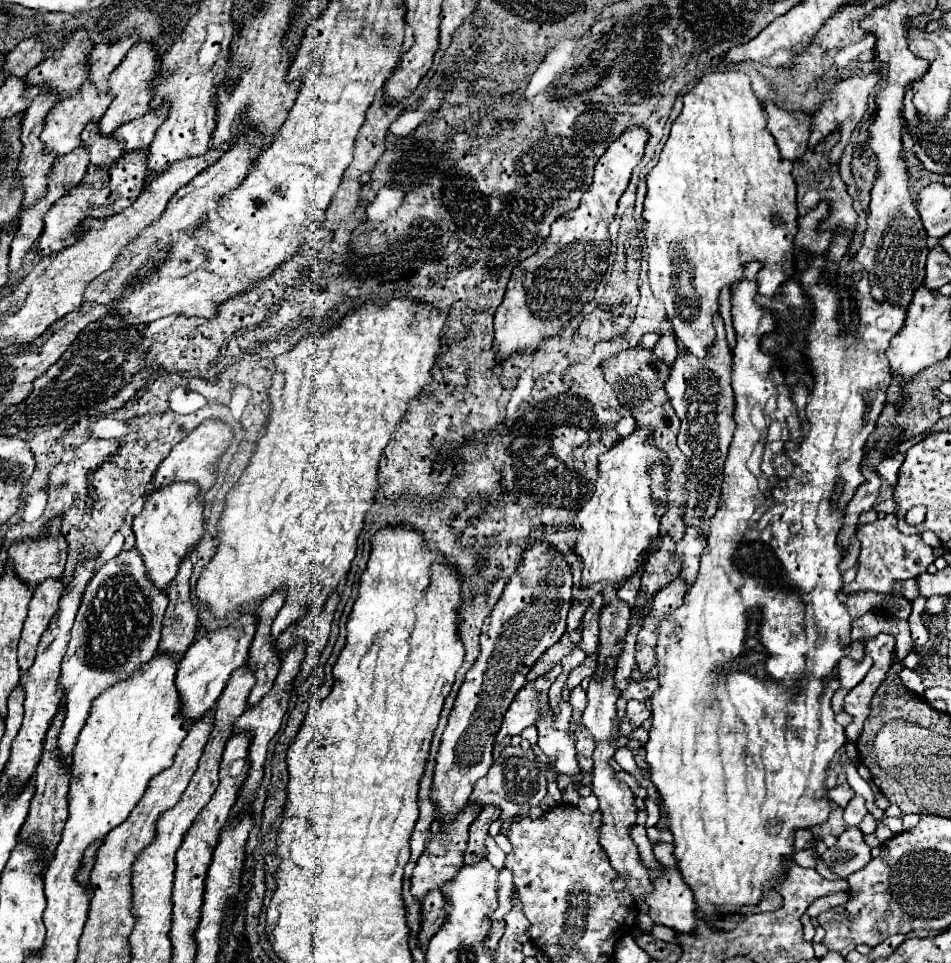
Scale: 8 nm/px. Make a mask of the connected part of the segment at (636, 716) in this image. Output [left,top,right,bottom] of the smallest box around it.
[626,700,650,728]

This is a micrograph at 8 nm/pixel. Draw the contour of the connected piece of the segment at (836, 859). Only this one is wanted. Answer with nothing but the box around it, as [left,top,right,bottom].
[820,826,872,878]

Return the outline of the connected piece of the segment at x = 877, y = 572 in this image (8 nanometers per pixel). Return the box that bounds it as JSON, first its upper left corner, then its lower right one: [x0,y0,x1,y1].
[846,514,934,594]

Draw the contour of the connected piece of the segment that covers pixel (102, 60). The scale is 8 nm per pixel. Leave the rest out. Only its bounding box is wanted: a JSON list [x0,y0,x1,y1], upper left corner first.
[89,34,136,92]

